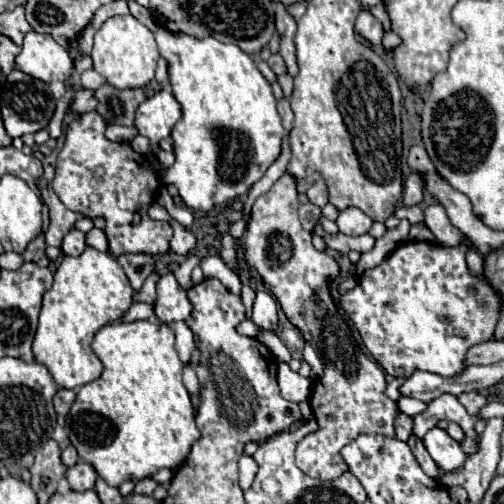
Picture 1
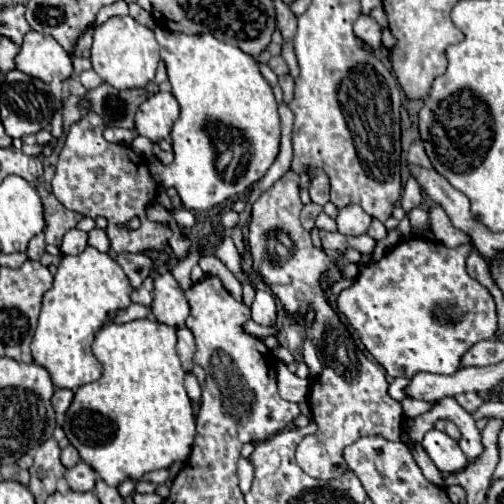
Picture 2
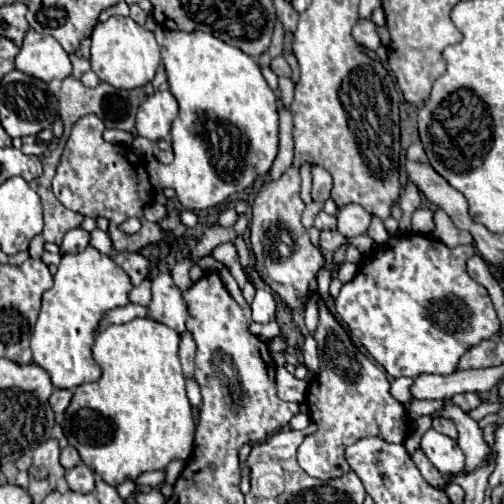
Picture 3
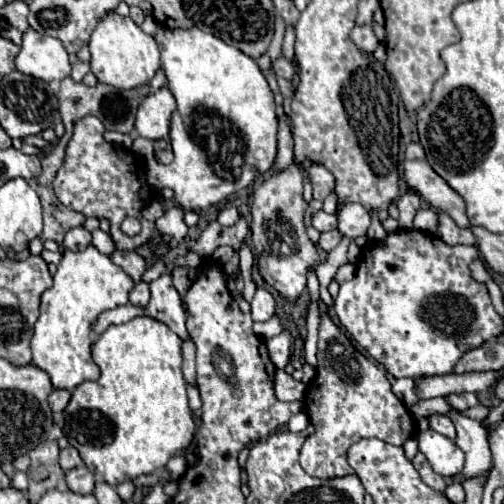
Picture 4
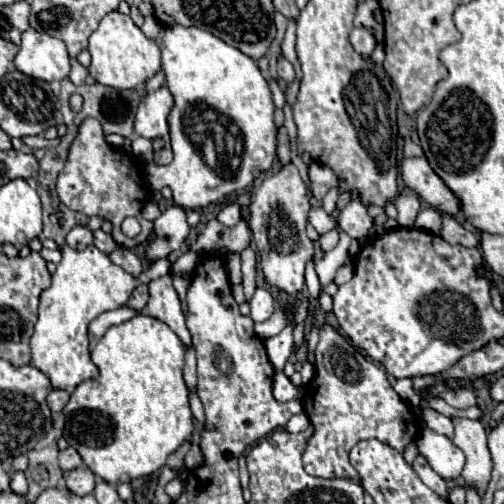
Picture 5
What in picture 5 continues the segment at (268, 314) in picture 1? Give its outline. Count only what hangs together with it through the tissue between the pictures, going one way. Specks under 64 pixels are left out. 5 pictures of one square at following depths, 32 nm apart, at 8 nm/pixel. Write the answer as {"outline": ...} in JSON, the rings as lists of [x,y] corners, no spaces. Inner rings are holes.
{"outline":[[[256,288],[254,298],[250,300],[250,316],[254,322],[264,322],[272,316],[274,312],[274,298],[270,296],[270,292],[266,288]]]}

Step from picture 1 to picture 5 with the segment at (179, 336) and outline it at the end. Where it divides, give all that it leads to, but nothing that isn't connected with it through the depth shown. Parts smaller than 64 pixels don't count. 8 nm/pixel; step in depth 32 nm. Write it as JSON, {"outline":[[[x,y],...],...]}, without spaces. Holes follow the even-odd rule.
{"outline":[[[186,346],[186,362],[184,362],[184,380],[190,390],[196,388],[196,354],[192,346]]]}

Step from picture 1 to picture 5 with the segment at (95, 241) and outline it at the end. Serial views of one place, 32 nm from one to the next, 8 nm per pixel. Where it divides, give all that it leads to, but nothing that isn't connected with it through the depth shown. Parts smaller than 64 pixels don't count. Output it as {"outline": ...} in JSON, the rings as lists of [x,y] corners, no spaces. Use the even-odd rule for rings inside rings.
{"outline":[[[96,230],[96,232],[94,232],[94,246],[96,246],[100,252],[104,252],[104,254],[110,254],[110,252],[116,250],[114,238],[112,238],[110,234],[102,232],[102,230]]]}

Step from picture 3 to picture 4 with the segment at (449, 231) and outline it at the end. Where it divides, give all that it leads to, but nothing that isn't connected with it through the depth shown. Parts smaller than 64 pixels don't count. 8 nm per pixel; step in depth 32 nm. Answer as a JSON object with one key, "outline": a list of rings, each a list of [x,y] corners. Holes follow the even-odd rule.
{"outline":[[[438,212],[438,232],[436,232],[436,236],[440,236],[440,240],[444,240],[448,246],[476,244],[474,234],[470,230],[458,228],[456,222],[446,212]]]}

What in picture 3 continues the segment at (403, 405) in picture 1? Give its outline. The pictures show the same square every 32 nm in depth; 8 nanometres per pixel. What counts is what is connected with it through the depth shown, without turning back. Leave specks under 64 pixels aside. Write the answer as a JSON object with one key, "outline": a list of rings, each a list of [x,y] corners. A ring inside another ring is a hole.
{"outline":[[[410,400],[408,404],[404,404],[404,408],[406,408],[406,414],[412,420],[416,420],[416,418],[420,418],[424,414],[432,414],[432,412],[440,410],[442,400]]]}

